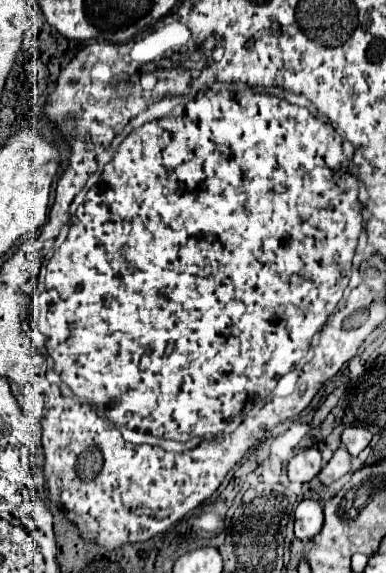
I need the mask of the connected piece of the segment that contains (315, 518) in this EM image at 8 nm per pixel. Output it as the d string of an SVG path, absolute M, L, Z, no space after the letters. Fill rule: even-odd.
M302 501L296 507L296 523L294 523L294 533L298 539L308 539L308 535L316 535L318 527L322 527L324 515L322 515L322 505L318 501Z

